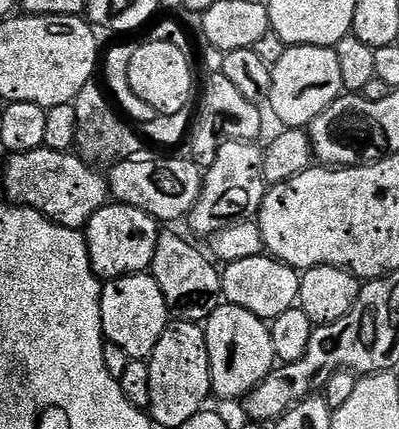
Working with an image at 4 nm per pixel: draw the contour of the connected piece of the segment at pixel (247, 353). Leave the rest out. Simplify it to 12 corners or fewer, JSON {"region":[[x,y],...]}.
{"region":[[223,302],[205,331],[211,390],[242,401],[276,371],[268,321]]}

